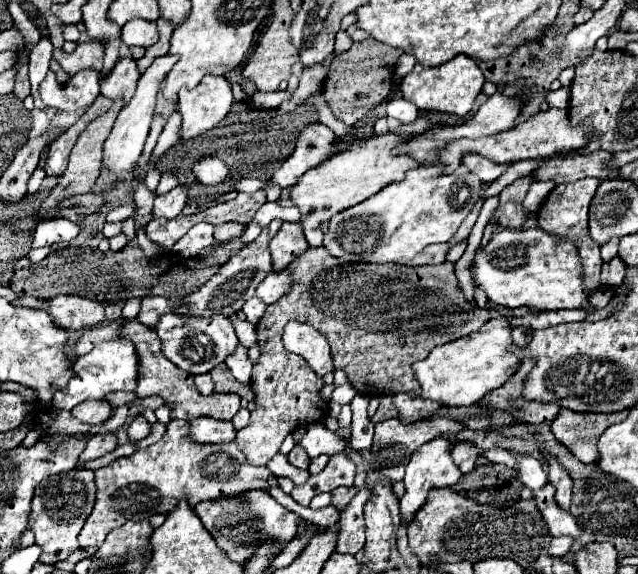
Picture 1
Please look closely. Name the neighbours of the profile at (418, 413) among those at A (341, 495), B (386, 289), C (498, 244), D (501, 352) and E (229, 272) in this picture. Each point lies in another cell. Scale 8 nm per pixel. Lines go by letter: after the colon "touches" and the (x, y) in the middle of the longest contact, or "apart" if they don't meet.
A: apart
B: touches (406, 391)
C: apart
D: touches (430, 400)
E: apart

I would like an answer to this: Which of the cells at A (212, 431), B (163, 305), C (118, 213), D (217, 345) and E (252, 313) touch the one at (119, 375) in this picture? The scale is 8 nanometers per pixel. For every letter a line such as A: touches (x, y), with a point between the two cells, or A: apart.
A: apart
B: apart
C: apart
D: apart
E: apart

